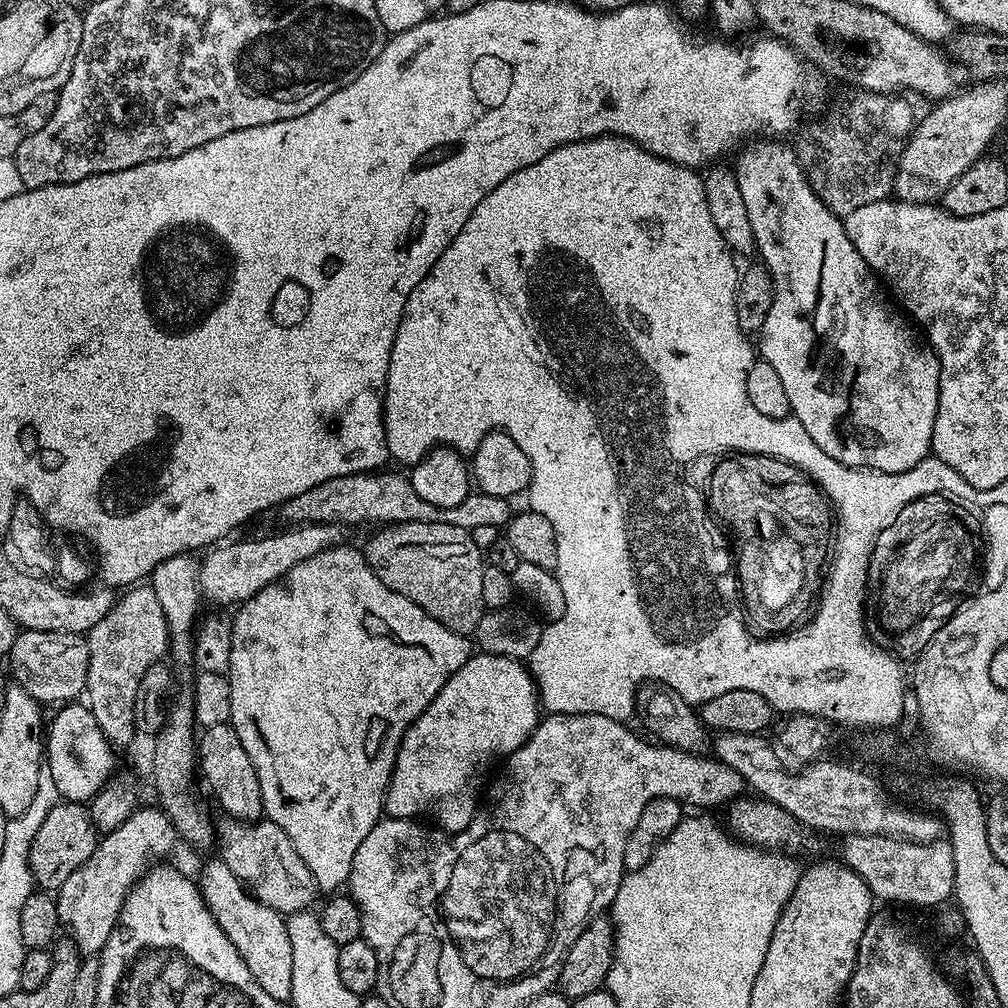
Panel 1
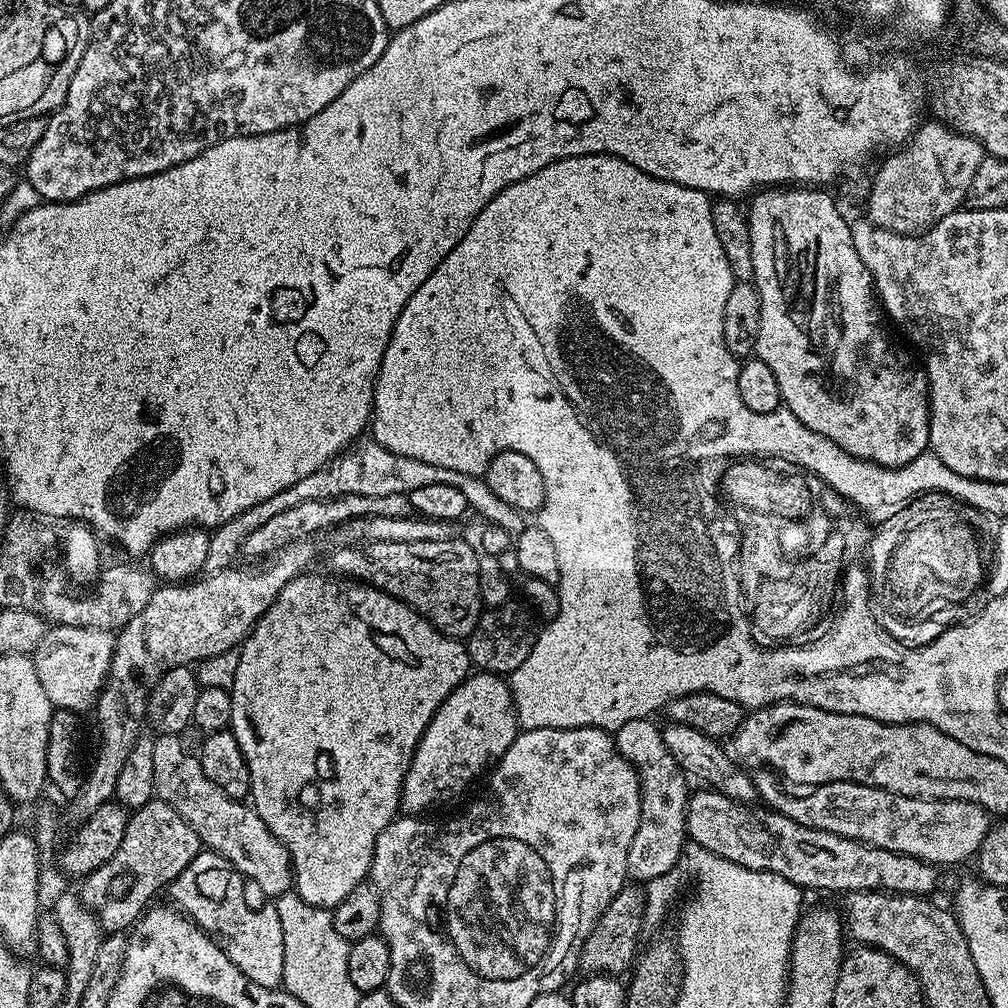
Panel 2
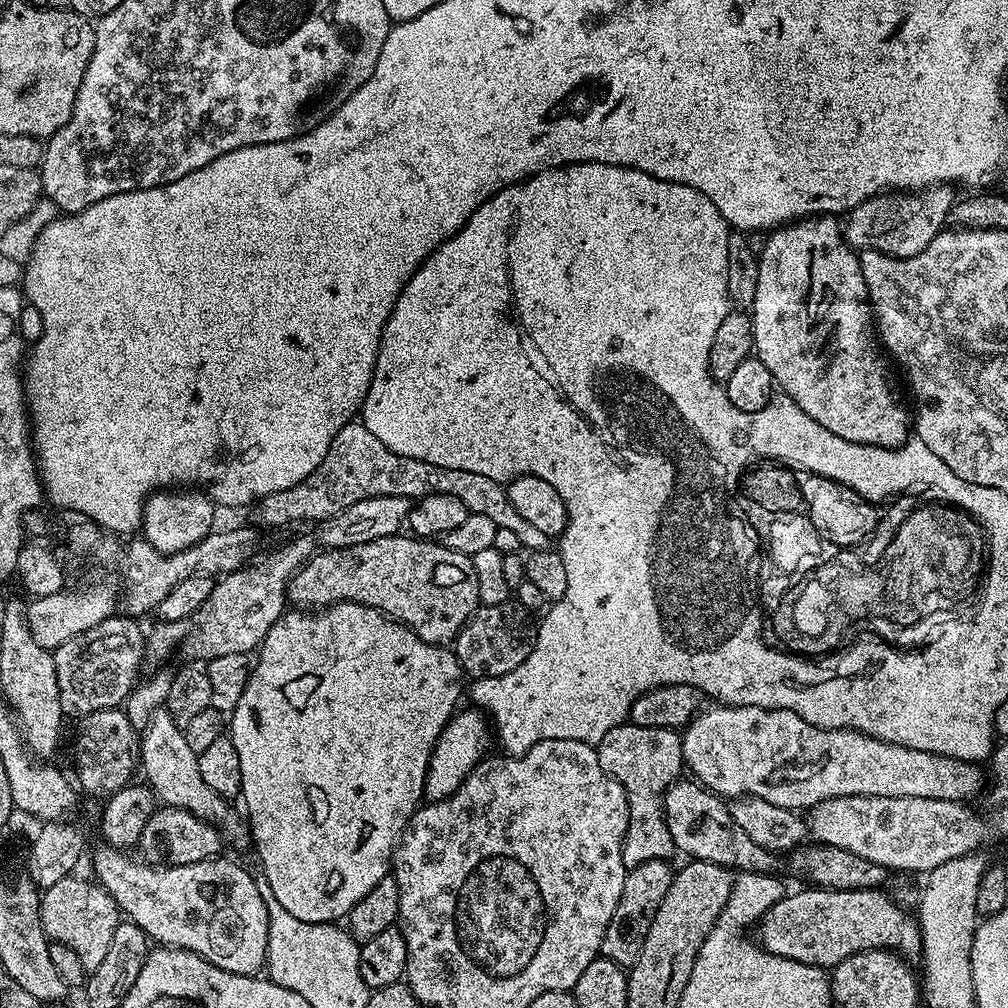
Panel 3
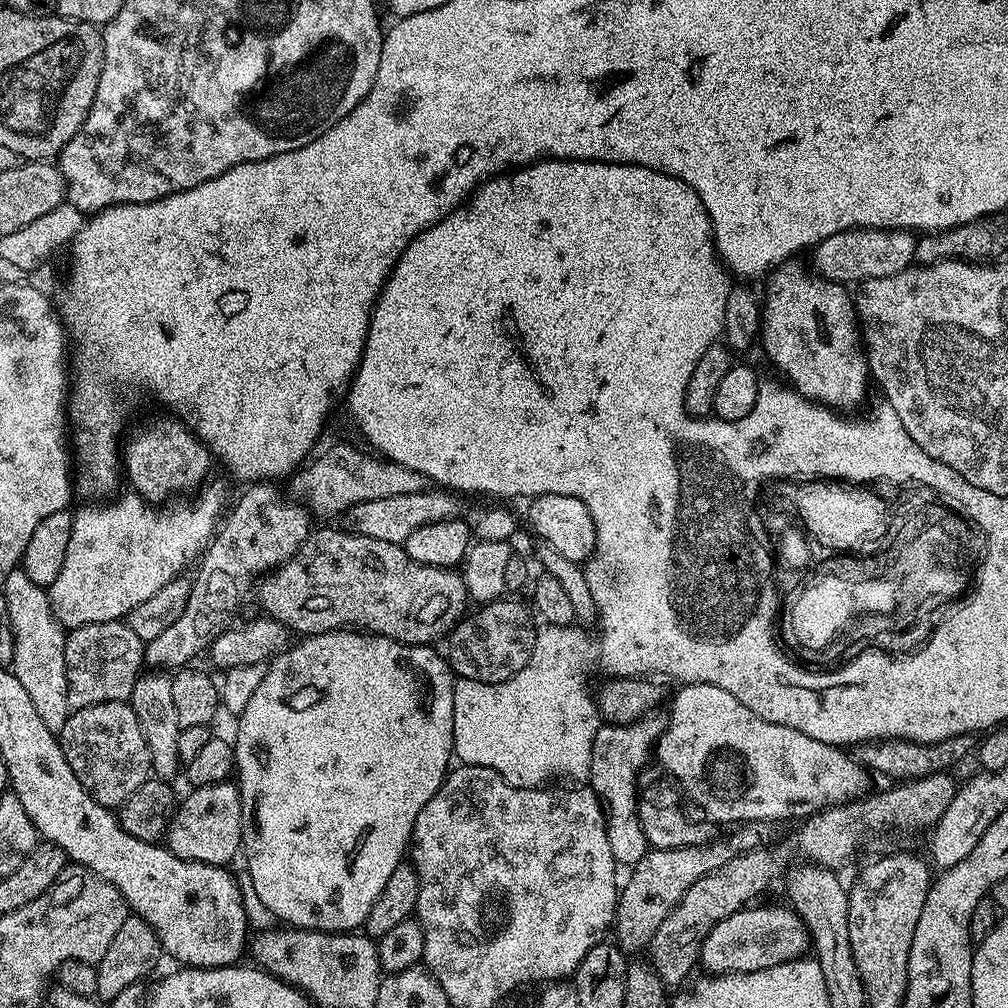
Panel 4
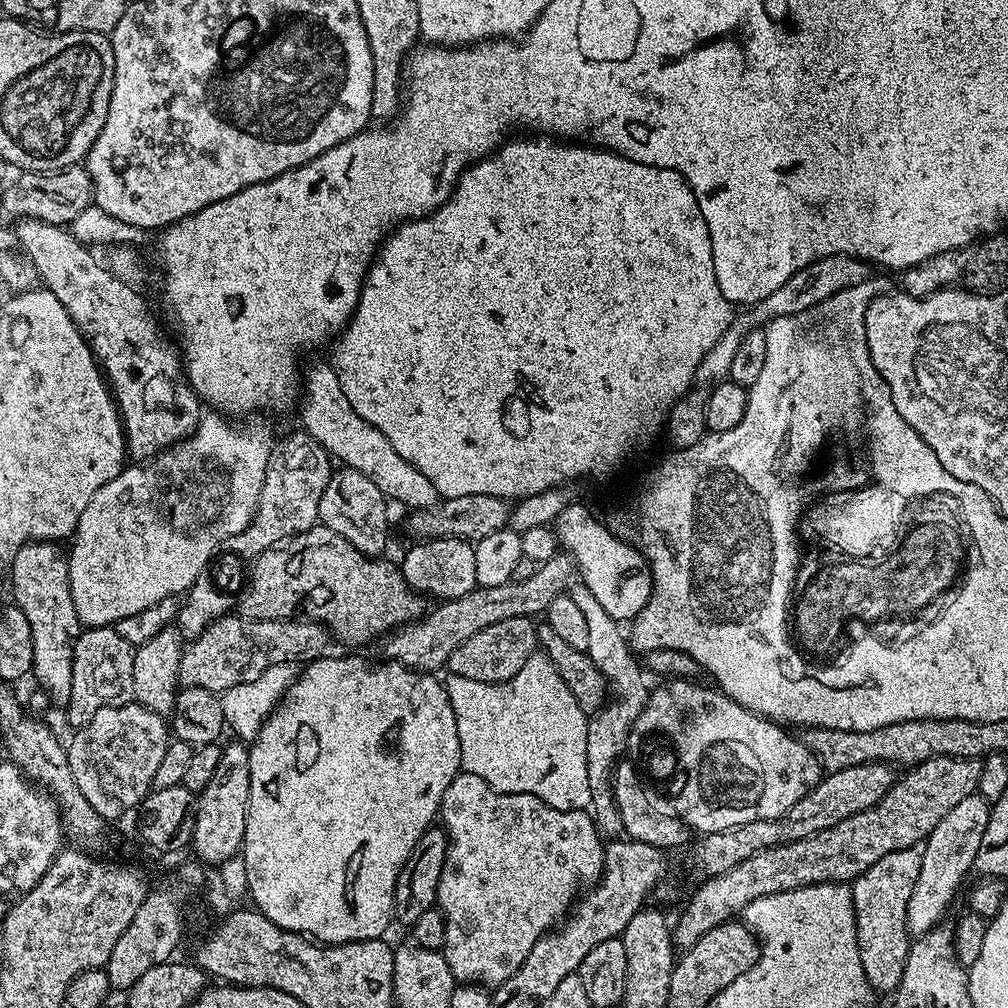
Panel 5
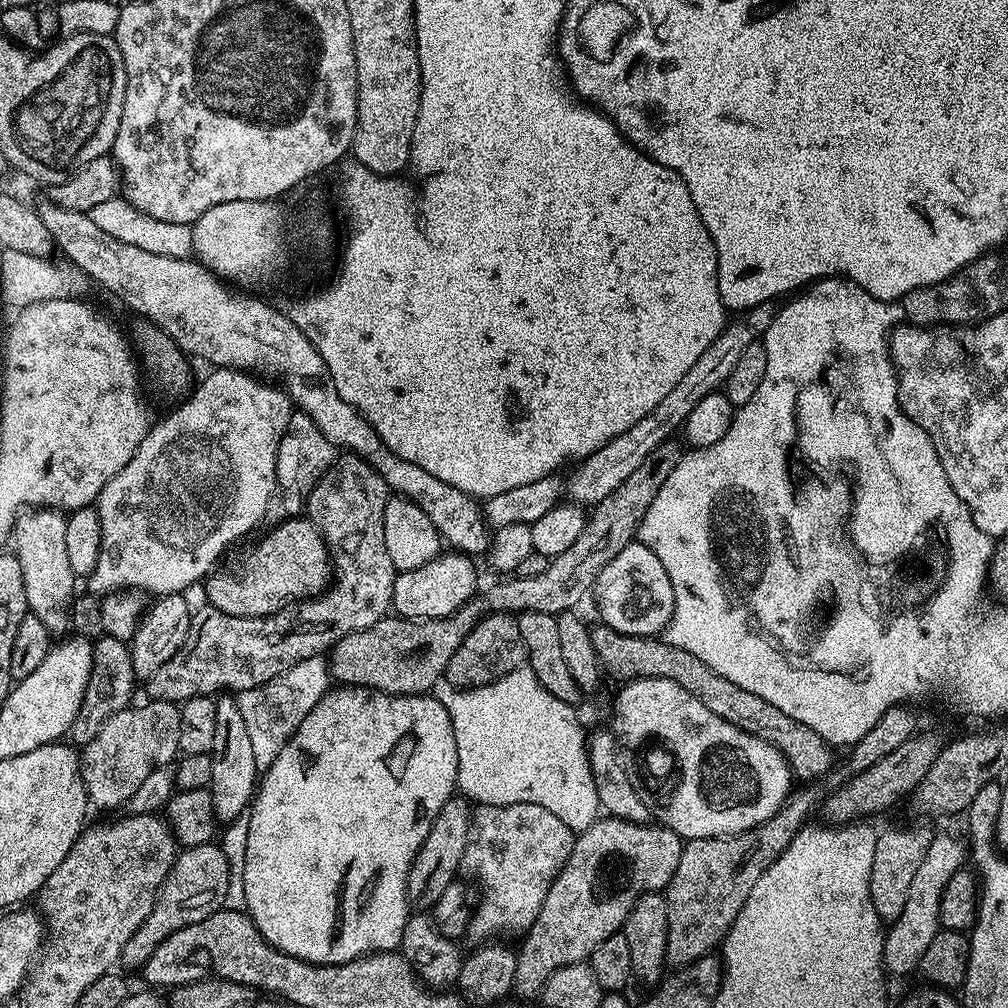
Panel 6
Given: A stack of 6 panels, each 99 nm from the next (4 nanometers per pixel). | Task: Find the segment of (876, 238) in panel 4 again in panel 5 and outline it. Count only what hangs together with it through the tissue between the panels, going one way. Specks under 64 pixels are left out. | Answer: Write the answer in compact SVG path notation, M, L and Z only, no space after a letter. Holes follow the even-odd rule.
M831 256L822 258L818 262L810 262L810 266L798 270L798 274L794 274L794 278L782 282L782 286L778 286L778 290L774 290L774 294L770 294L770 298L762 298L757 304L737 311L729 319L722 338L718 338L718 342L714 342L714 346L710 346L710 350L706 350L702 362L696 367L695 383L700 386L715 386L727 380L730 362L734 362L734 354L738 351L738 346L742 346L742 338L746 338L746 334L750 334L753 330L763 329L768 321L774 318L793 316L799 312L810 310L815 304L821 304L824 299L838 293L838 290L855 286L869 276L869 265L853 256Z

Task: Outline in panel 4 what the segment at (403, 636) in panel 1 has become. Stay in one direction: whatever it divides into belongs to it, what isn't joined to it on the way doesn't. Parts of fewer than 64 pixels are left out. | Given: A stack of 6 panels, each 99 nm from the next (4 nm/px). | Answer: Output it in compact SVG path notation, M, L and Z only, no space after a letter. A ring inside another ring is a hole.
M339 628L337 632L319 632L313 636L305 635L301 640L304 640L301 644L293 643L269 663L268 673L264 680L250 698L250 702L246 704L244 712L241 712L238 716L240 725L236 728L236 740L234 739L236 754L234 772L237 777L240 775L238 787L240 801L242 802L242 856L248 859L248 876L252 879L253 893L251 895L262 902L265 913L270 914L270 912L273 912L280 919L277 921L293 928L307 928L313 932L351 933L353 930L363 929L370 910L374 910L374 902L378 902L378 894L382 894L382 890L386 890L386 882L390 882L390 874L394 874L394 870L402 863L409 851L414 822L418 818L418 813L422 811L422 806L426 806L426 802L430 802L430 798L434 798L434 794L440 789L445 776L450 771L450 765L454 760L454 749L452 747L454 742L454 686L457 677L454 675L452 667L448 665L447 659L441 653L439 656L435 652L437 649L427 644L403 644L394 638L373 636L366 632L346 628Z

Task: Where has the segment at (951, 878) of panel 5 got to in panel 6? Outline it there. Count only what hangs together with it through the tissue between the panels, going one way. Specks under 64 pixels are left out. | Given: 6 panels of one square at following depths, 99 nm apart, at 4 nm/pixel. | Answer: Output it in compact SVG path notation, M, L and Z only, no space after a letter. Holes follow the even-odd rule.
M946 834L933 837L926 858L922 858L913 881L910 882L909 894L902 908L902 914L891 921L884 938L883 967L892 975L906 974L919 965L922 954L926 952L934 935L940 931L940 912L942 890L955 870L965 865L968 848L963 839L956 840Z

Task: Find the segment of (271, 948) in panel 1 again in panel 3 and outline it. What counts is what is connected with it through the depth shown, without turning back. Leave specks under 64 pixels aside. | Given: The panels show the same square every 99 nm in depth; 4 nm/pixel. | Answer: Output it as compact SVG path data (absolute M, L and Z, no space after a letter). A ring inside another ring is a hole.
M100 846L92 856L95 879L101 888L112 895L121 913L147 934L149 941L169 948L182 948L198 954L215 968L230 974L257 975L265 967L268 958L268 911L266 896L261 885L240 864L225 858L213 858L193 864L168 864L159 868L156 864L139 864L131 860L127 851Z

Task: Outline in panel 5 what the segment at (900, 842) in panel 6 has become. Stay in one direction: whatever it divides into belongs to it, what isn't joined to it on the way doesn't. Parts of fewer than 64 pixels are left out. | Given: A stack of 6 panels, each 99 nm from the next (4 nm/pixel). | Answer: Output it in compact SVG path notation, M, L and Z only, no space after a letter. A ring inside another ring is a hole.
M915 844L906 850L894 850L894 854L878 858L878 862L870 866L870 870L851 881L858 954L862 970L868 979L869 989L873 993L891 994L902 982L904 963L910 947L906 908L918 874L921 873L923 850L923 844Z

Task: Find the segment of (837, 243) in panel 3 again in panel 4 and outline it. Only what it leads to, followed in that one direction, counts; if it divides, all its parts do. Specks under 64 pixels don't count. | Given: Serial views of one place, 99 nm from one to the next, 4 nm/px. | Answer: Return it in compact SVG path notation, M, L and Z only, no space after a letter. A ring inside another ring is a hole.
M800 262L781 264L767 281L768 297L762 300L762 344L764 340L765 350L800 395L833 410L856 408L868 396L870 369L853 293L834 280L804 272L796 263Z

